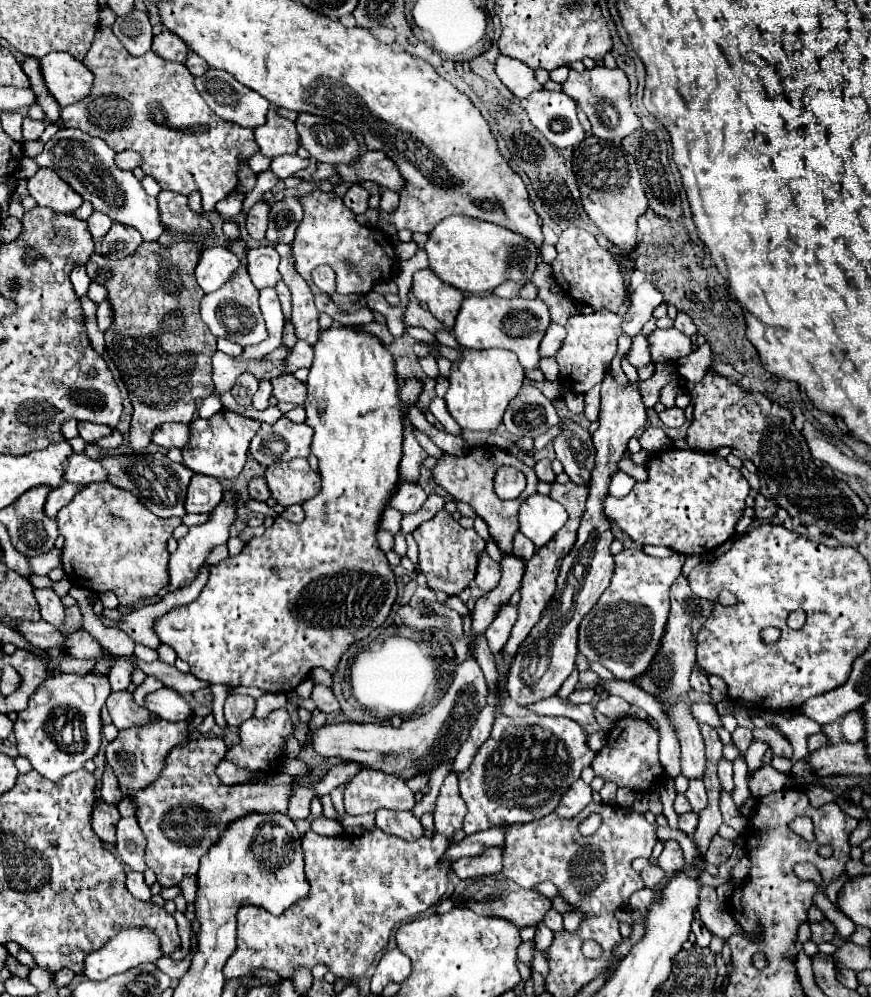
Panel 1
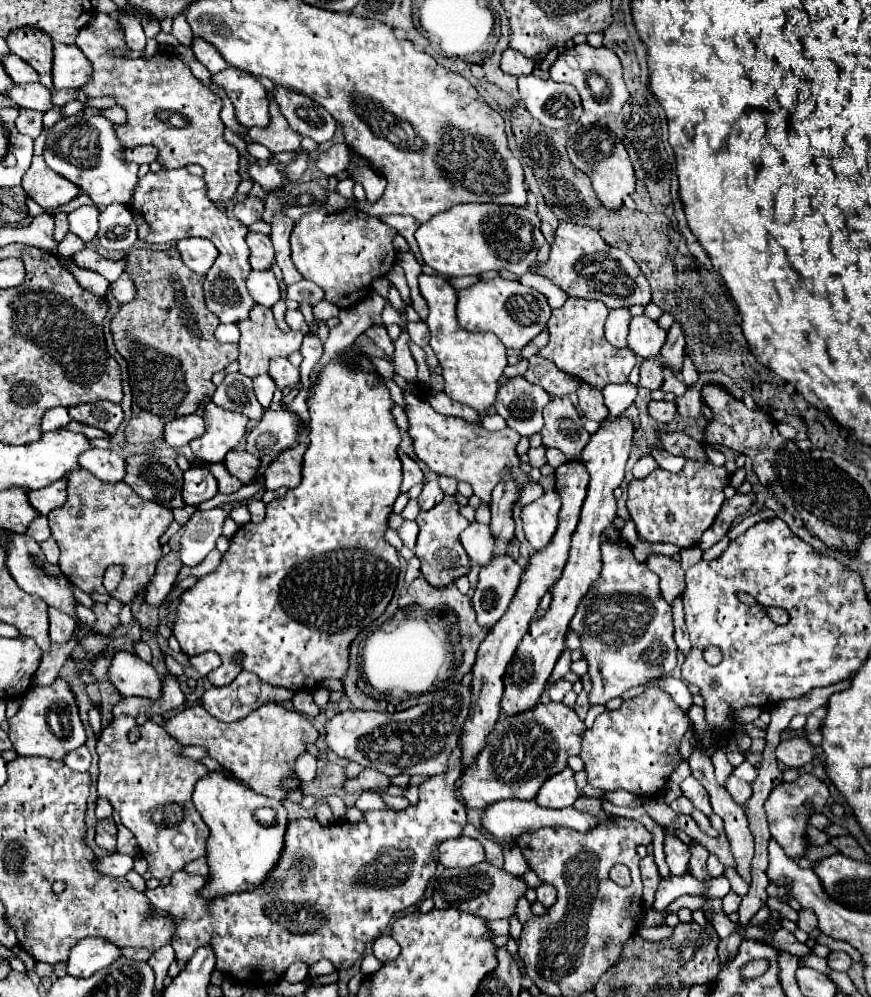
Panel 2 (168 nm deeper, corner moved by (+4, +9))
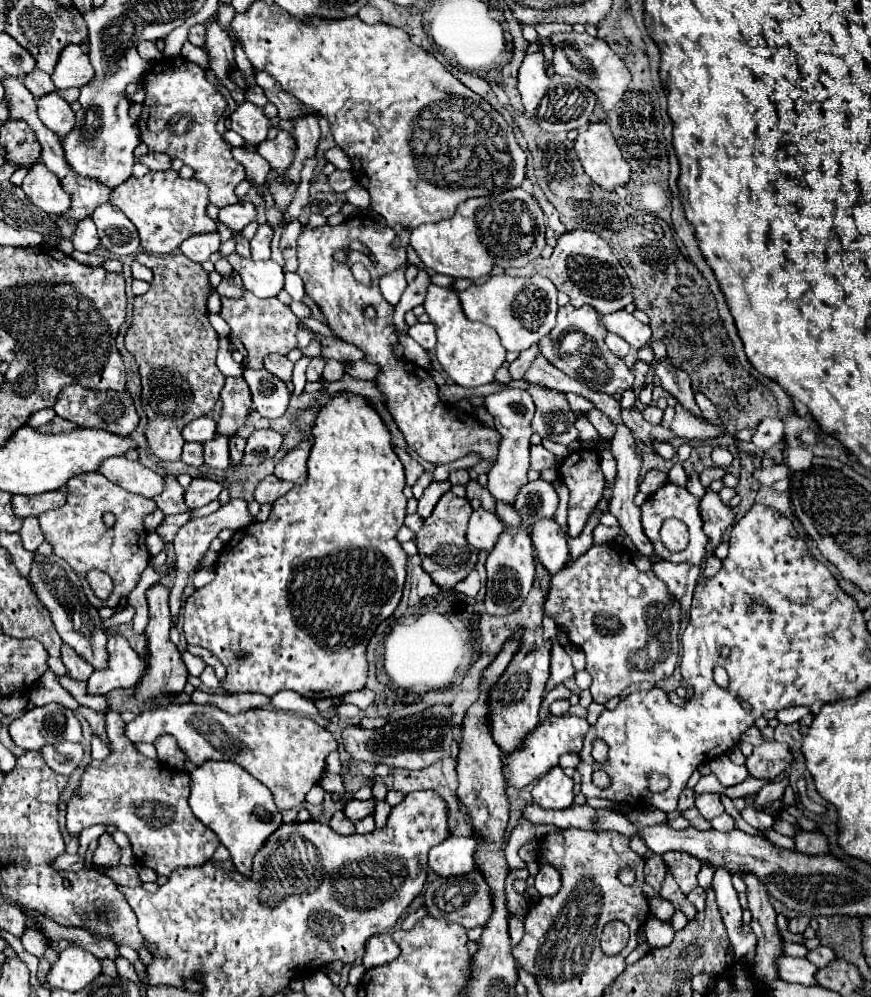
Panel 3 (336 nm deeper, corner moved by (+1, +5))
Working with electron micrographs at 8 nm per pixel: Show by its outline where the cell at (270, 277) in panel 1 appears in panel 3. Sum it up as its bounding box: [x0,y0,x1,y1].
[250,225,272,261]

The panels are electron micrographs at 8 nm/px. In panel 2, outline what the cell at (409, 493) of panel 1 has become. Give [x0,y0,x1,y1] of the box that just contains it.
[399,449,425,493]

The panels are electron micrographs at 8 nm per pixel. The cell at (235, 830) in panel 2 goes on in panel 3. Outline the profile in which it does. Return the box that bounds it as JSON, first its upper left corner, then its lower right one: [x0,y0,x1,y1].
[188,761,282,877]

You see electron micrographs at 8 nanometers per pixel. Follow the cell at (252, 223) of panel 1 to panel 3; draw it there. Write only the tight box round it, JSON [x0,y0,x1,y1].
[218,201,256,231]

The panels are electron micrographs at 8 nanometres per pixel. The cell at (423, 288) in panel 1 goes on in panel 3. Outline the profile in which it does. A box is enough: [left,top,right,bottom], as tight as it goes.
[424,285,506,389]

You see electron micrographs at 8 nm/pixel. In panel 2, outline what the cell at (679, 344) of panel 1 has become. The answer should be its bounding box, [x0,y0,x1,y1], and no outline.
[627,315,667,359]

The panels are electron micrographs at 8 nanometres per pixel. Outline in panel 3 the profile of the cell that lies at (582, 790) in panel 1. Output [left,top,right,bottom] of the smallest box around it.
[532,767,574,809]

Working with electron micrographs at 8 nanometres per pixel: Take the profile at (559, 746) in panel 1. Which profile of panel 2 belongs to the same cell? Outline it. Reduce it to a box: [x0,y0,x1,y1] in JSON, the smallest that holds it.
[461,703,585,809]

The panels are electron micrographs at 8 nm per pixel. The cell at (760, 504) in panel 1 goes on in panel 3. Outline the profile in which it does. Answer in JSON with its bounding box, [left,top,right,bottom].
[702,489,736,555]

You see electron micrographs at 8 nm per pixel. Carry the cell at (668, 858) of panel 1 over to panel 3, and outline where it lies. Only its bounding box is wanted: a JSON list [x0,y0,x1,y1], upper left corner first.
[664,851,700,895]

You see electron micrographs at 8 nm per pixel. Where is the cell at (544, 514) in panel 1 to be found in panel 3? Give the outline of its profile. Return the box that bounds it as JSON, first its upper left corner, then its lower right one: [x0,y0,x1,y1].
[530,519,570,575]

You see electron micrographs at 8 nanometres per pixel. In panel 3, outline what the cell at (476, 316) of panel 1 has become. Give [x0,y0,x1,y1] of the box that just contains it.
[460,275,556,351]

